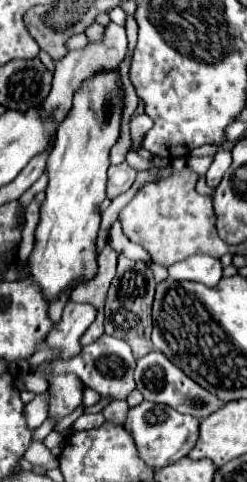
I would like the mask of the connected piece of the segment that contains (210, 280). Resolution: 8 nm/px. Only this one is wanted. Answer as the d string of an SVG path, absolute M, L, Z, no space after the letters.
M191 256L183 262L169 266L169 278L173 280L193 280L205 286L215 286L223 276L223 264L213 256Z

